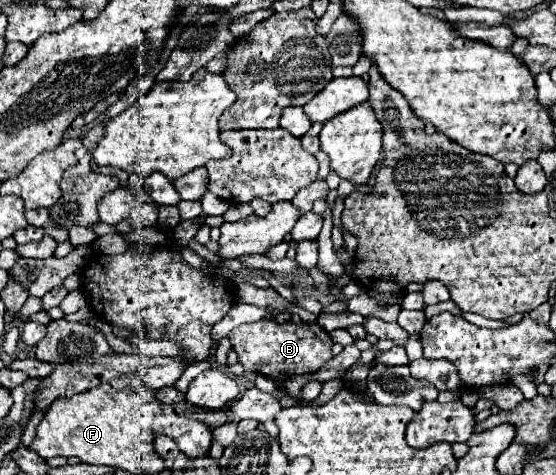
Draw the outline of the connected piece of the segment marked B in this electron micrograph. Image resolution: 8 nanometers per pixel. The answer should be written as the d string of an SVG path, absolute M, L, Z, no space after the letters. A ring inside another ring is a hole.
M257 321L239 325L229 333L233 349L239 357L239 363L247 371L255 371L261 375L271 377L273 381L285 381L287 377L313 373L321 369L333 355L331 355L331 337L329 333L319 327L317 323L301 323L295 325L291 321L279 325L275 321Z

